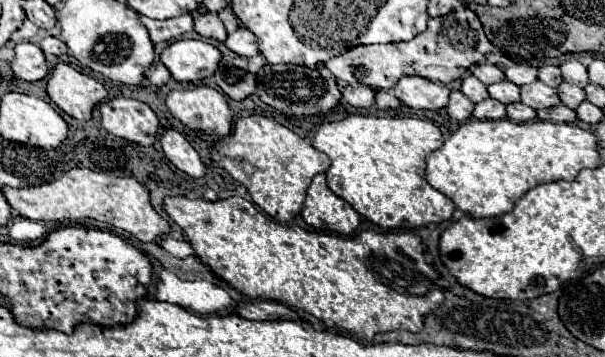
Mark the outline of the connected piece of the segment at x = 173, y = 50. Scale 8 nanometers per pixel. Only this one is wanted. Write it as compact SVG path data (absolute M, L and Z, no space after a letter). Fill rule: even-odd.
M200 39L174 41L160 55L160 61L180 83L194 83L212 76L220 59L222 59L220 49Z

